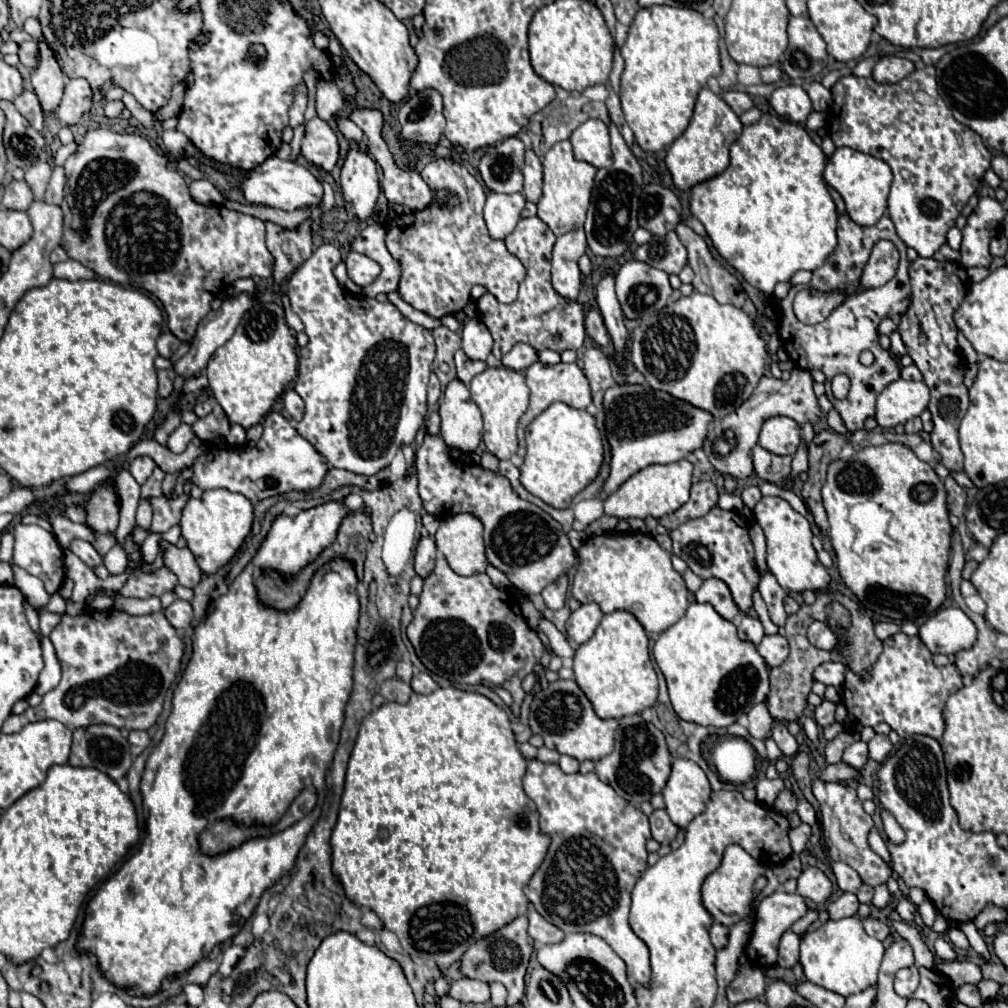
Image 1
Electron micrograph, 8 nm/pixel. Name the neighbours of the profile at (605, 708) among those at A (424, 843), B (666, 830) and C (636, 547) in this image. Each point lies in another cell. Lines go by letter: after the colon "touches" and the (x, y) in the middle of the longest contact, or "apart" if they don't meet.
A: apart
B: apart
C: touches (633, 615)

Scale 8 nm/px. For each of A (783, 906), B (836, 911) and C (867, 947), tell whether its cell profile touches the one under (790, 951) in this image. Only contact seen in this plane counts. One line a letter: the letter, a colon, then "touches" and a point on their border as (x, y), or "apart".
A: touches (778, 945)
B: apart
C: touches (799, 951)

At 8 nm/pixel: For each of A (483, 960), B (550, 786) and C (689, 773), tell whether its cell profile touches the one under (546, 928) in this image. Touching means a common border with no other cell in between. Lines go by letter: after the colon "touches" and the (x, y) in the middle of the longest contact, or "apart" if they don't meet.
A: touches (529, 933)
B: touches (547, 920)
C: apart

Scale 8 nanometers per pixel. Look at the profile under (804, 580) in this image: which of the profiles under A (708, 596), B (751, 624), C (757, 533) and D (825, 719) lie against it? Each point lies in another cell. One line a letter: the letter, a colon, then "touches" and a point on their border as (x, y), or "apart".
A: apart
B: apart
C: touches (765, 542)
D: apart

